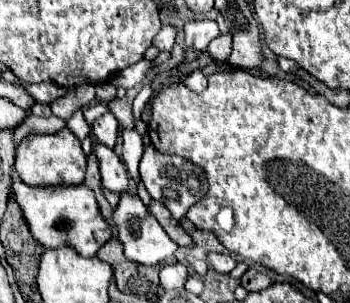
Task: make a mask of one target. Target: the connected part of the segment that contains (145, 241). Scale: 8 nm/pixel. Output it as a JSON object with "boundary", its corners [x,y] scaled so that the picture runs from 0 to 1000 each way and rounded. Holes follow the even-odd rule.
{"boundary":[[[374,634],[346,640],[346,660],[323,693],[323,733],[340,766],[340,792],[351,805],[351,838],[374,865],[454,871],[454,865],[489,851],[506,825],[506,805],[494,805],[494,792],[483,792],[483,779],[471,772],[471,759],[460,752],[449,719],[414,686],[414,673],[403,667],[403,653],[391,640],[374,640]],[[397,746],[403,746],[403,759],[397,759]]]}

